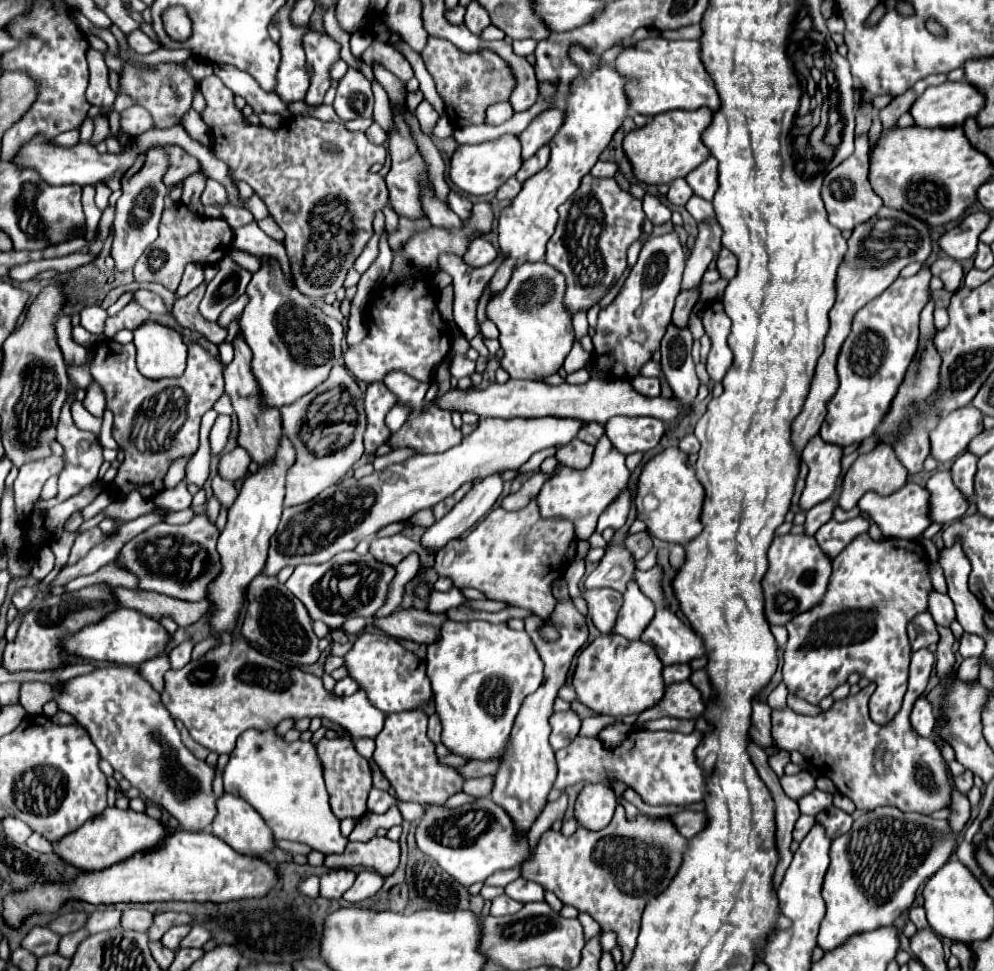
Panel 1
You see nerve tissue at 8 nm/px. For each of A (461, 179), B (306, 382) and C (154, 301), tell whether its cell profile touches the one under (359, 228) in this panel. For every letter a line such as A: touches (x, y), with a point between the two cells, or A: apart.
A: apart
B: touches (303, 293)
C: apart

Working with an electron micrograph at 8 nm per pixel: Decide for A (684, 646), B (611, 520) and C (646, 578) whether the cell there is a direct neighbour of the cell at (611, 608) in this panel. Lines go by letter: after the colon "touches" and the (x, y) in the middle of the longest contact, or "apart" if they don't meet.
A: apart
B: apart
C: apart

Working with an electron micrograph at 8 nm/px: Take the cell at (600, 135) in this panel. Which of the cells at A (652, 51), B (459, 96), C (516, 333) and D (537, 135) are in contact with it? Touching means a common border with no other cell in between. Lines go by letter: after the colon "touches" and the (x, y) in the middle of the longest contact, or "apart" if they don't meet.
A: touches (625, 87)
B: apart
C: touches (511, 273)
D: touches (560, 126)

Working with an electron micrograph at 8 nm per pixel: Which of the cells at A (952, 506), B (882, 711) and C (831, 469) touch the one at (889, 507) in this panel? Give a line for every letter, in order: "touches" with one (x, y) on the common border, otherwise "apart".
A: touches (928, 503)
B: touches (902, 538)
C: apart

